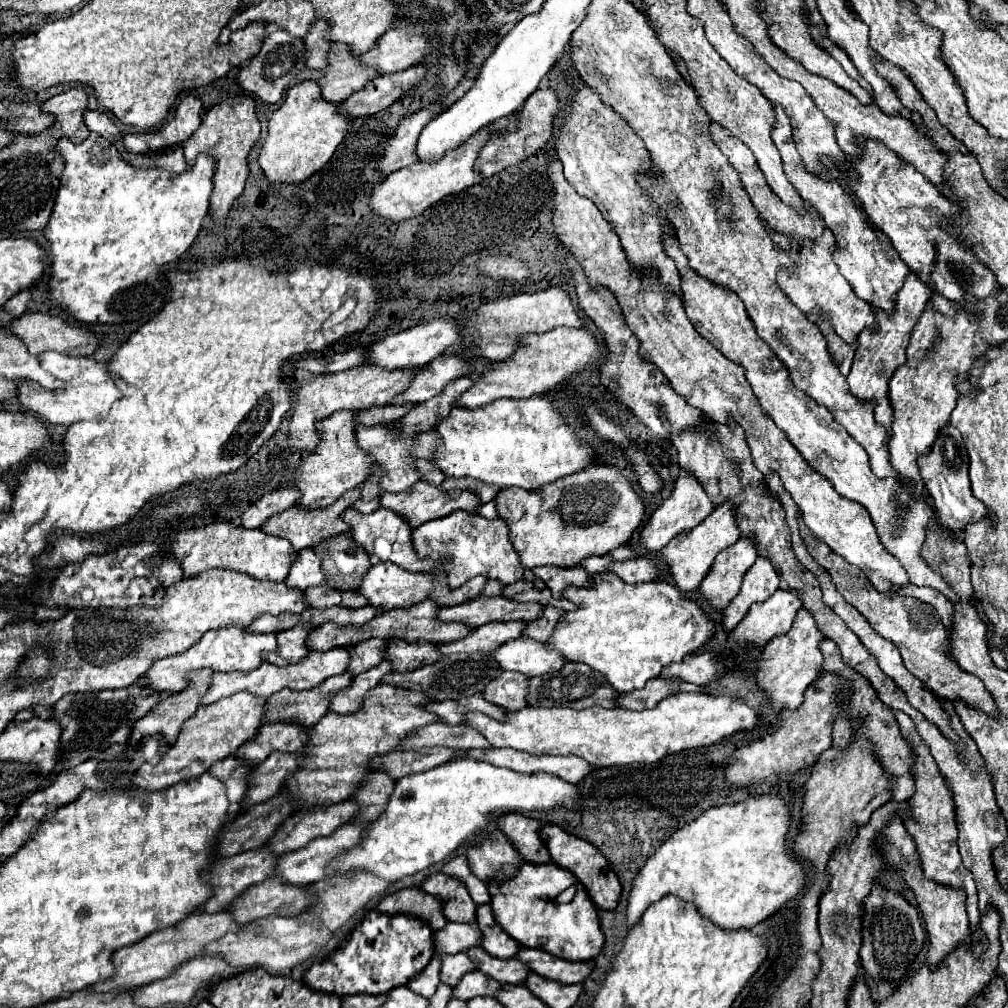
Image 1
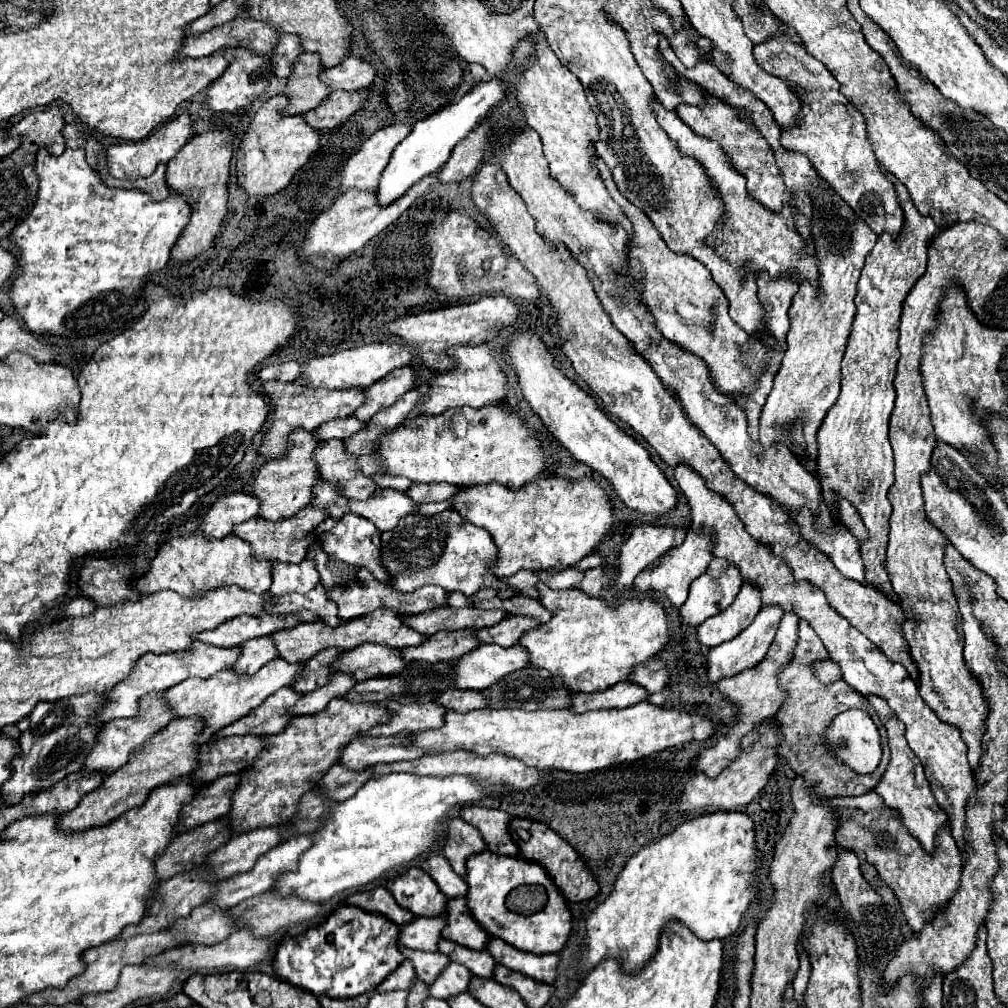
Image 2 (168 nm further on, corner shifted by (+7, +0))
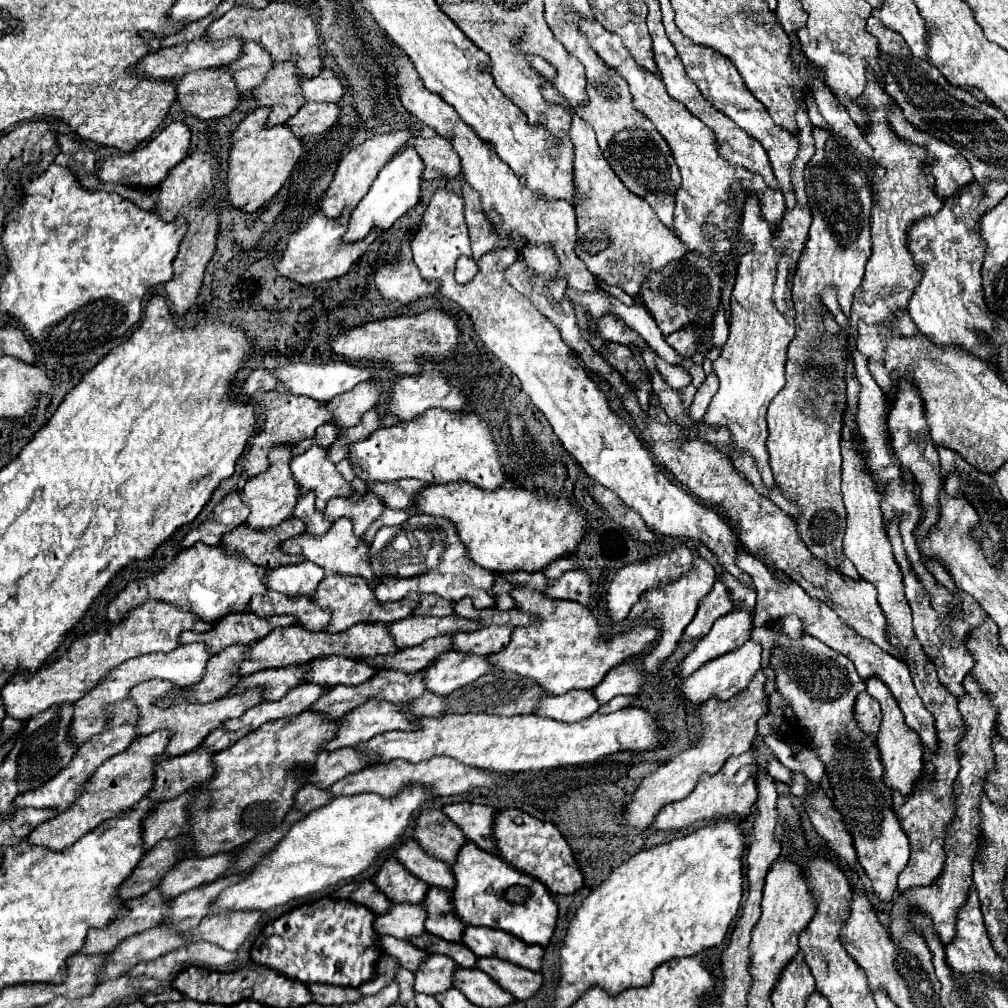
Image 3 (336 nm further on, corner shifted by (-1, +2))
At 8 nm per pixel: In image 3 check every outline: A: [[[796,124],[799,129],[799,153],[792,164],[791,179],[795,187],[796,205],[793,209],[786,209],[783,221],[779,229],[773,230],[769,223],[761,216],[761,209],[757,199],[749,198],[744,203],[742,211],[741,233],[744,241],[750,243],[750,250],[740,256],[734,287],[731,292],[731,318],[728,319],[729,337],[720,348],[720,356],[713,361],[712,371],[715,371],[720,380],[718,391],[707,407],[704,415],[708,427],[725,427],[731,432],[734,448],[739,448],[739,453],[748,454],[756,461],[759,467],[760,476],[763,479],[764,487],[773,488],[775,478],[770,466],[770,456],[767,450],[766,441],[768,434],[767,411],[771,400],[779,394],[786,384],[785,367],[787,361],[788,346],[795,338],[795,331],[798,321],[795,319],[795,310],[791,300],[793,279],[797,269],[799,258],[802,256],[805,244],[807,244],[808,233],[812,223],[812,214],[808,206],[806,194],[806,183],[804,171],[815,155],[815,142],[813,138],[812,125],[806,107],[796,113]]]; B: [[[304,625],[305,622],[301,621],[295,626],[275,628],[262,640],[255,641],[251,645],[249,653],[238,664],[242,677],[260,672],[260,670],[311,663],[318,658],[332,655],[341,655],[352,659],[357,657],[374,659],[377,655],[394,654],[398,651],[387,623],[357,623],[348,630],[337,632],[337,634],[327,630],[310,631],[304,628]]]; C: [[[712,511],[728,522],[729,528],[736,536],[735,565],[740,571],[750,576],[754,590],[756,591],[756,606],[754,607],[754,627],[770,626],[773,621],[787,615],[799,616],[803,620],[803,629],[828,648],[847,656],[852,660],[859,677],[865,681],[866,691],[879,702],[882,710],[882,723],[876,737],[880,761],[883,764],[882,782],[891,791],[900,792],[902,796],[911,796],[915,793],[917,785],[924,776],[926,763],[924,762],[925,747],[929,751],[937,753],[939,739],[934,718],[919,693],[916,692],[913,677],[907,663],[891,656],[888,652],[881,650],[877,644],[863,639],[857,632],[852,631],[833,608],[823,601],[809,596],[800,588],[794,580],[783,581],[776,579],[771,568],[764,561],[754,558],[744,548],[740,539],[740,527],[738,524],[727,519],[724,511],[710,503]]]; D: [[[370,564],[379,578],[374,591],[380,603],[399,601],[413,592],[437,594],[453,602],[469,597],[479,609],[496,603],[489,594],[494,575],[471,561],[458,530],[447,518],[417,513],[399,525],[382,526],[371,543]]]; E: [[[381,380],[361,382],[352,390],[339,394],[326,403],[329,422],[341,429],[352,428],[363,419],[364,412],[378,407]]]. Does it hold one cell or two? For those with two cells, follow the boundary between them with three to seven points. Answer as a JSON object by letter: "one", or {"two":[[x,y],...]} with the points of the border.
{"A":"one","B":"one","C":{"two":[[865,681],[877,677],[883,682],[897,703],[904,721],[919,736],[924,747]]},"D":"one","E":"one"}

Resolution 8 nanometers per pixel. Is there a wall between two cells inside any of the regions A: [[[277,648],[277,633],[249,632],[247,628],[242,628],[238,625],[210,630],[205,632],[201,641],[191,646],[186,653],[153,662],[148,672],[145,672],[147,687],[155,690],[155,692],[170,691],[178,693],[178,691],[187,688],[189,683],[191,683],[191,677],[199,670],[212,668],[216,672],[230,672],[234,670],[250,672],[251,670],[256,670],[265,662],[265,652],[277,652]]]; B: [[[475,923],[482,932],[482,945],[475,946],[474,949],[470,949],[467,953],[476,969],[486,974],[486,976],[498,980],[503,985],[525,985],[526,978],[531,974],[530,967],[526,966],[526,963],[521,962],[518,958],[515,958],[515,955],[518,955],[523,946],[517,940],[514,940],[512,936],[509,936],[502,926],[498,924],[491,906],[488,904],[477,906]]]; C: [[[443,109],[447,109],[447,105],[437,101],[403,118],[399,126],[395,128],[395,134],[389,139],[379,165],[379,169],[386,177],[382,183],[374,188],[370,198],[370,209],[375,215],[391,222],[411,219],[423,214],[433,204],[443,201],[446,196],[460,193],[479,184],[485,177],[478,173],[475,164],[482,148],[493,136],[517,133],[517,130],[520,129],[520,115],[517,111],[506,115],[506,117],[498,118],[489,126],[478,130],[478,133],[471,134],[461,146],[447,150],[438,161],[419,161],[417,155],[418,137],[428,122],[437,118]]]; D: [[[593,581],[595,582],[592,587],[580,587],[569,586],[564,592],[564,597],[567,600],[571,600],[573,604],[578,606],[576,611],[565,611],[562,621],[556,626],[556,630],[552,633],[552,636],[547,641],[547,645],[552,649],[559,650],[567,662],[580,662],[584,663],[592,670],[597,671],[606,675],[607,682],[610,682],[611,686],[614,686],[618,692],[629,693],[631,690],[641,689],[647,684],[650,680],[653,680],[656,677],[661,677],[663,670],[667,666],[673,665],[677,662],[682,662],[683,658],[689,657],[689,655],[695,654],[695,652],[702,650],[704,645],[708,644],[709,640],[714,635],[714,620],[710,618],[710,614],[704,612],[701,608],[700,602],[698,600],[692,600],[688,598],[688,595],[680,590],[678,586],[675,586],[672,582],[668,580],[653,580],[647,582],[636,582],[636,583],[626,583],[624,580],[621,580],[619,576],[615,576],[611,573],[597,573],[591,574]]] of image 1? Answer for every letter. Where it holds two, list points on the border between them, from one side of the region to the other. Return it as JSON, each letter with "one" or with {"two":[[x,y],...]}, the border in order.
{"A":"one","B":{"two":[[480,947],[487,953],[500,959],[514,958]]},"C":{"two":[[418,161],[400,167],[386,176]]},"D":"one"}

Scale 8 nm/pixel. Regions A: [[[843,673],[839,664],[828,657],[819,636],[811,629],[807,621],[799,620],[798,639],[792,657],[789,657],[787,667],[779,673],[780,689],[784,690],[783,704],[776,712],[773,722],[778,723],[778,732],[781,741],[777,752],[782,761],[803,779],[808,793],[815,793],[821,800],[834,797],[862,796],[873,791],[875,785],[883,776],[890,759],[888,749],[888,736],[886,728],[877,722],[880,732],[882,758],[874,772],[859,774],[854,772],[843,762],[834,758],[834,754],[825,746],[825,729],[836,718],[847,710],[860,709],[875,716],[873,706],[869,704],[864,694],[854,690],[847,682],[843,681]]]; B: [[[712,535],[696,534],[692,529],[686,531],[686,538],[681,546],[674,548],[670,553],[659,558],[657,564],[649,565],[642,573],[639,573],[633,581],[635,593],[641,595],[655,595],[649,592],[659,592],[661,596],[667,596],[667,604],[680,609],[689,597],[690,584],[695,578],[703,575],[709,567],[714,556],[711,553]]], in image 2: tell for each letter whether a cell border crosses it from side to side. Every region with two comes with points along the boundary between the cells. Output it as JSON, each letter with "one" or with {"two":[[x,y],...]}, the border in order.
{"A":{"two":[[828,657],[818,659],[811,666],[813,675],[825,685],[841,679]]},"B":"one"}

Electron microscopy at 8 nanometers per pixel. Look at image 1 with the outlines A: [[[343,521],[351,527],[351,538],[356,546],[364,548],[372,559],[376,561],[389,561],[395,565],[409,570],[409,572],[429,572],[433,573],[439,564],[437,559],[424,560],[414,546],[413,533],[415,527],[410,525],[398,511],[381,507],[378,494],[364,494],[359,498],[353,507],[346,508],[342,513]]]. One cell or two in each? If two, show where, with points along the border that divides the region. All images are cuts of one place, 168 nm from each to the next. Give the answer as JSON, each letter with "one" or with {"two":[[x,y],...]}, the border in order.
{"A":{"two":[[352,507],[363,513],[369,513],[380,507]]}}

